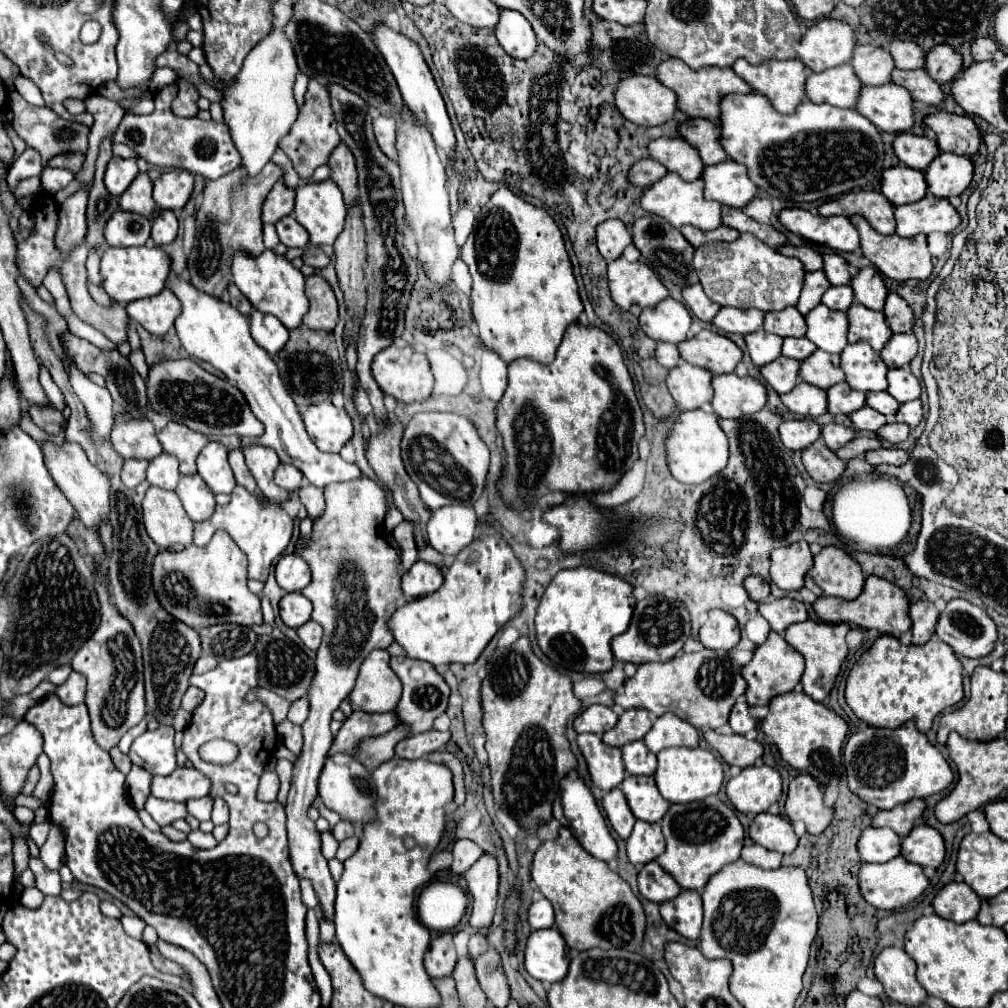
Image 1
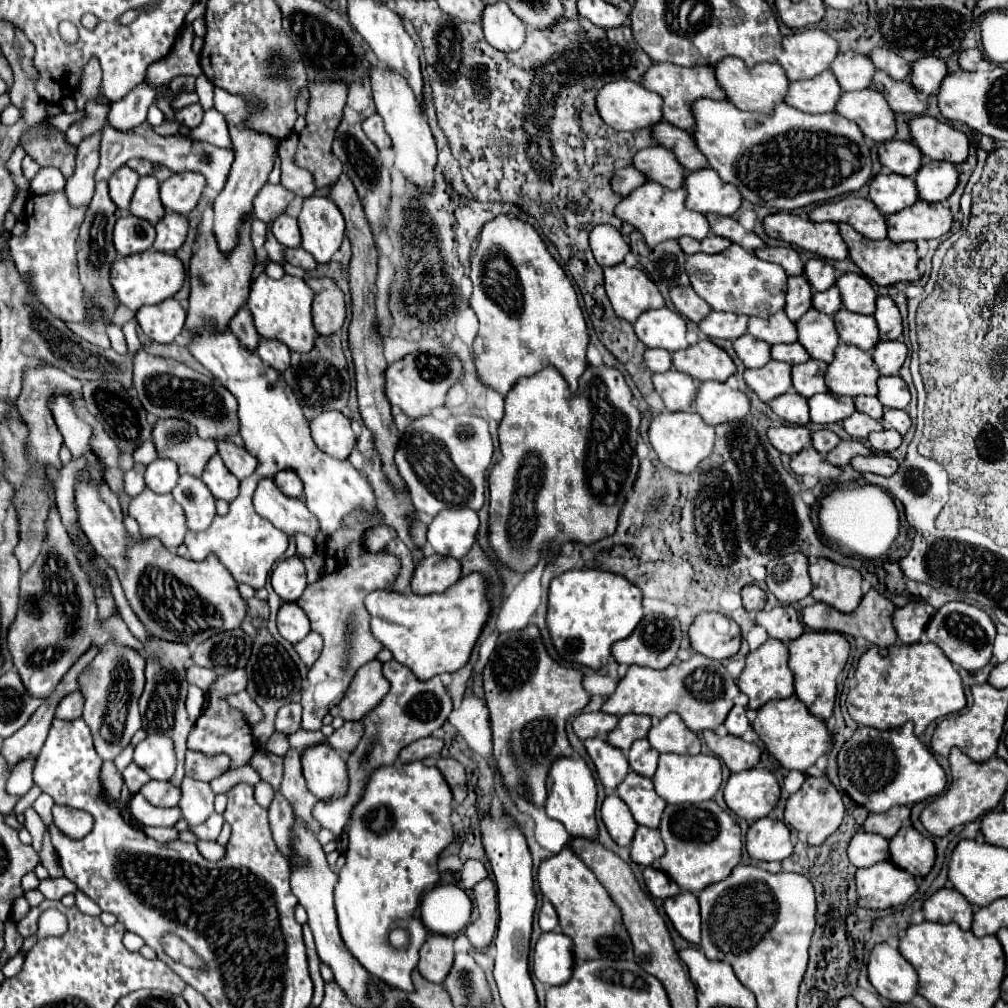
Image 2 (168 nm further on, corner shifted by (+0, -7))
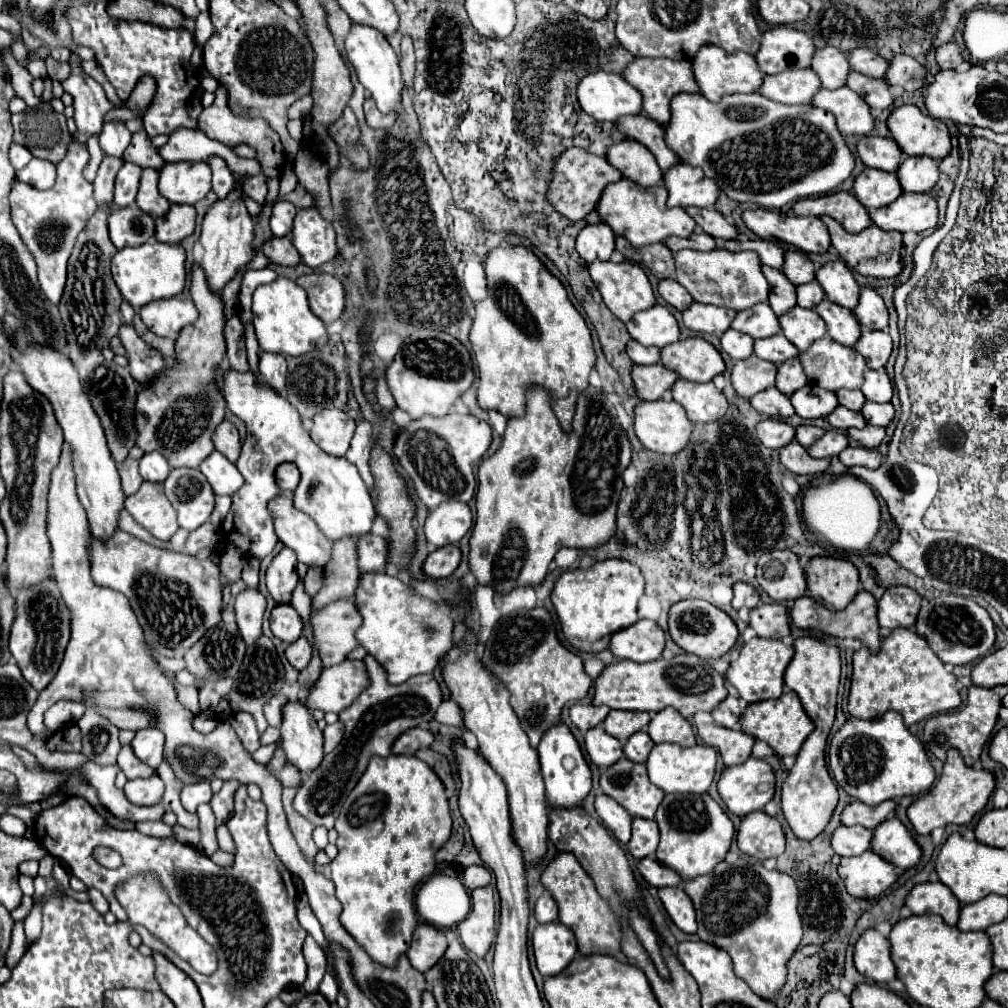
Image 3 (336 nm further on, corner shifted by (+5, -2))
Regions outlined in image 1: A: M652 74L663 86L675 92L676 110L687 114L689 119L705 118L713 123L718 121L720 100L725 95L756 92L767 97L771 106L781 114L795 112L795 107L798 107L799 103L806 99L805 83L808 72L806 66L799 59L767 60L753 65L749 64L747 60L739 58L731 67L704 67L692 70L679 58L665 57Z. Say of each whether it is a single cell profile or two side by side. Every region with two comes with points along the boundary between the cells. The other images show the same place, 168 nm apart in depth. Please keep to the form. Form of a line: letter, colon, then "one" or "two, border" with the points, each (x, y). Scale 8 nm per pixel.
A: two, border (731, 67), (742, 79), (752, 90)

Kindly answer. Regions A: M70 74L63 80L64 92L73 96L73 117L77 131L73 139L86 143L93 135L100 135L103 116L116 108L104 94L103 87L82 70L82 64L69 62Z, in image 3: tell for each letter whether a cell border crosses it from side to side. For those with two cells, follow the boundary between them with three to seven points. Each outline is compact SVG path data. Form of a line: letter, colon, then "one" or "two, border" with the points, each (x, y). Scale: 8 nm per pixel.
A: one

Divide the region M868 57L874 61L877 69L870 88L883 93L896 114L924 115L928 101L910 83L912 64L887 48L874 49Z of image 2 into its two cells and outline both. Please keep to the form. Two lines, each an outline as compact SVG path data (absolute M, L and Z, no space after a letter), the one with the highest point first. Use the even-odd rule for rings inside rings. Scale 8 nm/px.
M878 48L871 51L868 57L871 58L871 61L874 61L877 70L886 71L892 79L898 81L910 80L912 64L894 51Z
M877 70L870 88L883 93L896 114L908 113L911 116L920 116L927 111L927 97L920 94L910 80L898 81L887 75L886 71Z

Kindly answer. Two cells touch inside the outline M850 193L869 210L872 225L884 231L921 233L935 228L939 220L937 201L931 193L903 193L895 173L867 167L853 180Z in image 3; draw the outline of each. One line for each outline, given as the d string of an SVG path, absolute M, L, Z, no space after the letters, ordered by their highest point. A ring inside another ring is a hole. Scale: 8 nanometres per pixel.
M867 167L853 180L850 193L869 211L892 203L903 193L895 173Z
M902 193L898 198L869 211L872 225L884 231L921 233L935 228L939 220L937 201L931 193Z

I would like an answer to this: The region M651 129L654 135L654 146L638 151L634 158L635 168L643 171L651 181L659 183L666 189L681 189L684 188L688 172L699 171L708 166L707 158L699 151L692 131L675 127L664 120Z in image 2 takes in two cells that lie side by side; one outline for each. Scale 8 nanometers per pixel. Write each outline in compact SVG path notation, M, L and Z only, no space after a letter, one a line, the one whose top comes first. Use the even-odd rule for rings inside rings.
M664 120L651 129L654 142L673 151L687 172L699 171L708 166L707 158L699 151L692 131L675 127Z
M656 143L637 152L634 166L643 171L651 181L671 190L684 188L688 175L675 153Z

